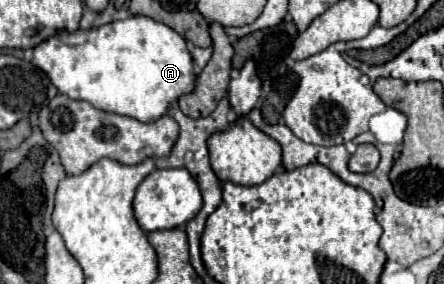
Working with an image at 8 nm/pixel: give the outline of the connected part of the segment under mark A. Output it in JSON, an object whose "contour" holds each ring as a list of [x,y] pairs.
{"contour":[[[148,16],[116,20],[92,30],[78,30],[72,36],[62,32],[34,48],[32,62],[46,72],[60,94],[72,100],[86,100],[94,108],[154,122],[168,114],[180,96],[194,92],[194,60],[186,40],[170,26]]]}

